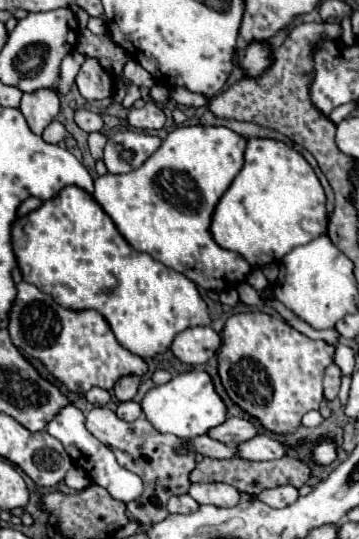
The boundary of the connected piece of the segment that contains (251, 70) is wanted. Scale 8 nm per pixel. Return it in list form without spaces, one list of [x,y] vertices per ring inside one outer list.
[[[263,42],[249,44],[245,54],[241,56],[239,64],[247,76],[259,76],[259,72],[263,72],[263,68],[267,68],[267,56],[263,56],[263,48],[265,48]]]

